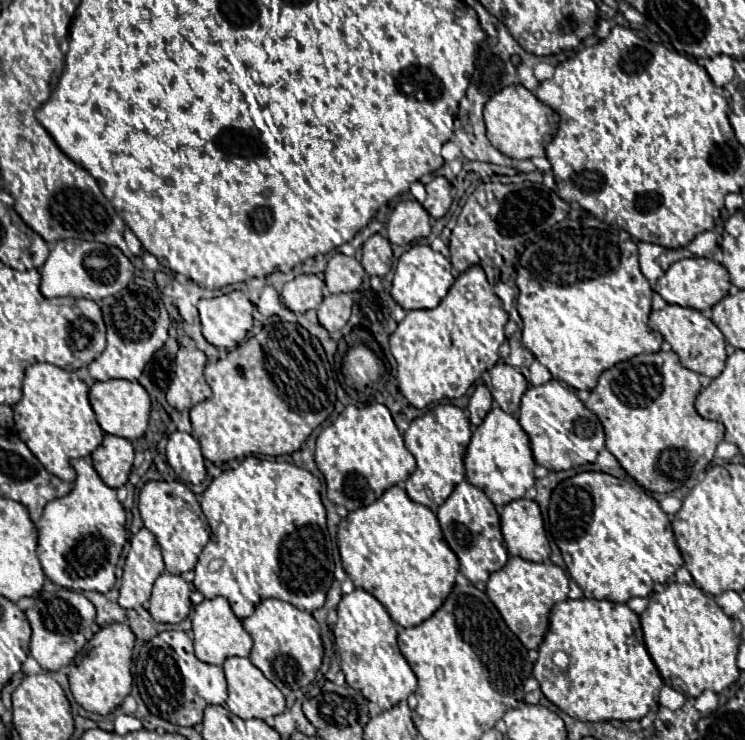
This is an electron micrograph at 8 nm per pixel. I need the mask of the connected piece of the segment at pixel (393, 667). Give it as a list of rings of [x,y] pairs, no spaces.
[[[357,587],[353,593],[341,597],[333,633],[341,651],[341,669],[345,673],[347,685],[361,691],[365,699],[387,711],[415,693],[417,677],[399,651],[397,625],[389,617],[387,609],[371,593]]]

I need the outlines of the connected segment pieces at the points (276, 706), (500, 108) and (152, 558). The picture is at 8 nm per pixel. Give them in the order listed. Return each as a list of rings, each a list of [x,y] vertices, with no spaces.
[[[229,657],[223,663],[223,671],[227,677],[227,685],[229,685],[229,699],[227,699],[227,707],[241,719],[267,719],[267,717],[275,717],[281,715],[285,711],[285,697],[283,693],[245,657]]]
[[[509,85],[495,93],[483,111],[487,125],[487,139],[493,147],[513,159],[533,159],[545,155],[545,143],[553,135],[553,109],[541,103],[523,85]]]
[[[141,529],[131,539],[131,551],[123,567],[123,579],[119,589],[119,605],[125,609],[143,607],[151,597],[155,579],[165,571],[163,555],[153,533]]]

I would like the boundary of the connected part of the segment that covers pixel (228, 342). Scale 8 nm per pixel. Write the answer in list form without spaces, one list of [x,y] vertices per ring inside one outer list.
[[[233,291],[213,299],[201,299],[197,309],[203,325],[203,337],[225,349],[235,349],[253,327],[255,305],[243,291]]]

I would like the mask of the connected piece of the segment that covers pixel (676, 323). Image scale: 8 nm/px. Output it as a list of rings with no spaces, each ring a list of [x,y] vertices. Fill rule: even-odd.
[[[667,305],[661,311],[651,311],[649,315],[649,327],[653,331],[659,331],[663,335],[663,339],[671,345],[671,349],[679,355],[681,363],[701,375],[707,377],[717,377],[727,361],[727,353],[725,353],[725,339],[723,333],[717,329],[717,325],[707,319],[701,311],[691,309],[691,307],[679,307],[679,305]]]

